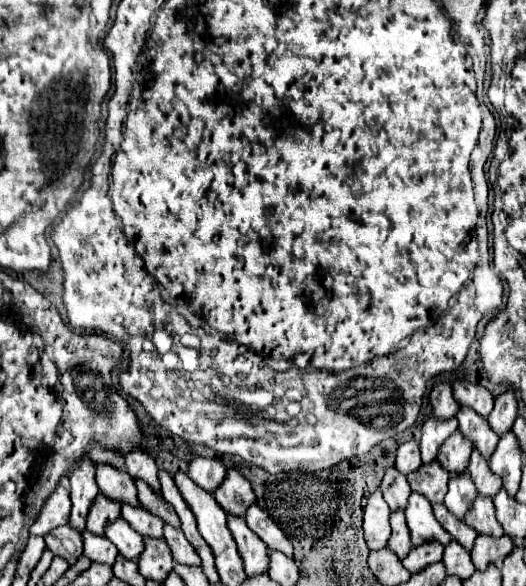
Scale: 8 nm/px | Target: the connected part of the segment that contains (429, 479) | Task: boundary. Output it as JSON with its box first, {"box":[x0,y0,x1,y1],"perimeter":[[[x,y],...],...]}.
{"box":[408,462,448,504],"perimeter":[[[434,462],[432,466],[422,466],[416,472],[408,474],[408,482],[412,492],[426,496],[430,504],[444,502],[444,496],[448,492],[448,474],[440,470],[438,462]]]}

